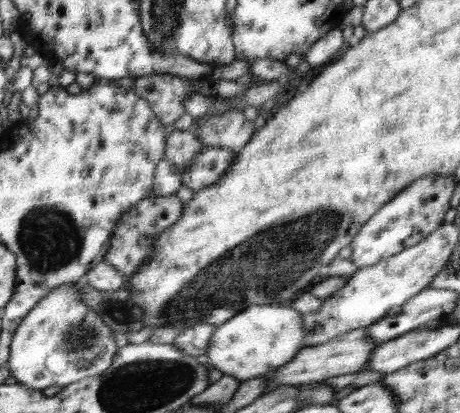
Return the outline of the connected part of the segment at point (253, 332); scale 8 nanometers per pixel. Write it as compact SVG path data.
M290 304L251 305L215 329L206 350L209 365L241 382L266 376L287 365L301 350L301 316L303 314Z

